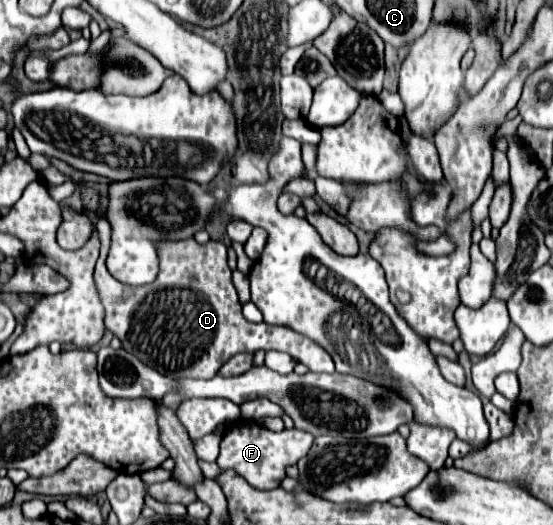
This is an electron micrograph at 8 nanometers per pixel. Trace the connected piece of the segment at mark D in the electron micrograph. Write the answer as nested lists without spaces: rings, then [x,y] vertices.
[[[78,182],[82,204],[94,212],[100,234],[100,258],[96,264],[94,280],[106,308],[106,328],[120,338],[122,348],[138,356],[142,364],[162,372],[170,378],[210,378],[216,376],[220,366],[238,352],[280,350],[288,352],[294,360],[306,364],[312,372],[334,372],[330,354],[310,338],[270,324],[254,324],[242,316],[242,306],[232,284],[232,270],[226,262],[226,246],[218,240],[198,244],[190,240],[158,240],[160,272],[154,282],[144,286],[128,286],[118,282],[106,270],[106,256],[110,248],[112,228],[106,212],[100,208],[100,194]]]

